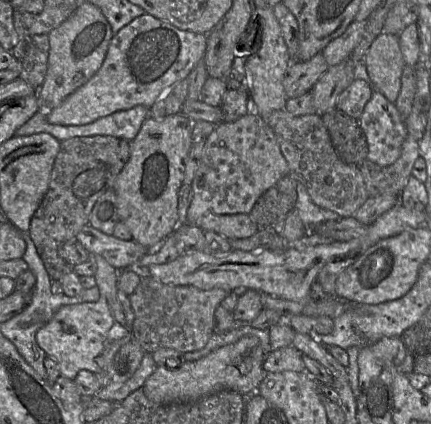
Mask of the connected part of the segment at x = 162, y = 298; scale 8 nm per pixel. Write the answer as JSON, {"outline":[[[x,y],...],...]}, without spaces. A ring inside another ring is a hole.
{"outline":[[[143,277],[129,296],[134,314],[132,325],[135,339],[145,353],[171,348],[180,353],[193,352],[206,346],[214,333],[214,312],[228,292],[223,289],[200,290],[193,286],[172,286]]]}

